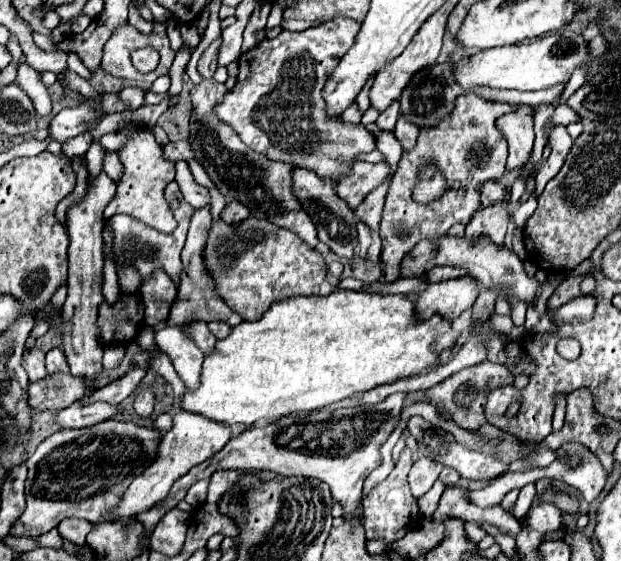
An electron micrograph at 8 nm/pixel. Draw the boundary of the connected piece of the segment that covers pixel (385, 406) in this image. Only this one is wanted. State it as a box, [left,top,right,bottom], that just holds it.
[136,392,404,532]

